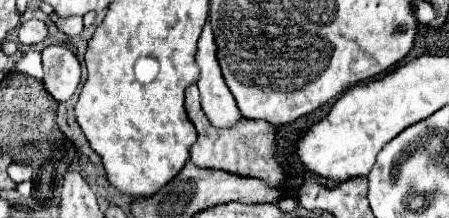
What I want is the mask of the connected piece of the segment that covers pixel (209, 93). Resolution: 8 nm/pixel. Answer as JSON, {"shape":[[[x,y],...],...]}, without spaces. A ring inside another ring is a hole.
{"shape":[[[210,21],[204,25],[204,31],[198,41],[198,55],[196,63],[200,67],[200,99],[202,99],[202,111],[206,113],[208,121],[222,129],[222,127],[234,127],[238,121],[242,121],[242,113],[238,111],[234,97],[230,95],[230,89],[224,83],[218,59],[216,59],[216,45],[214,35],[210,29]]]}

